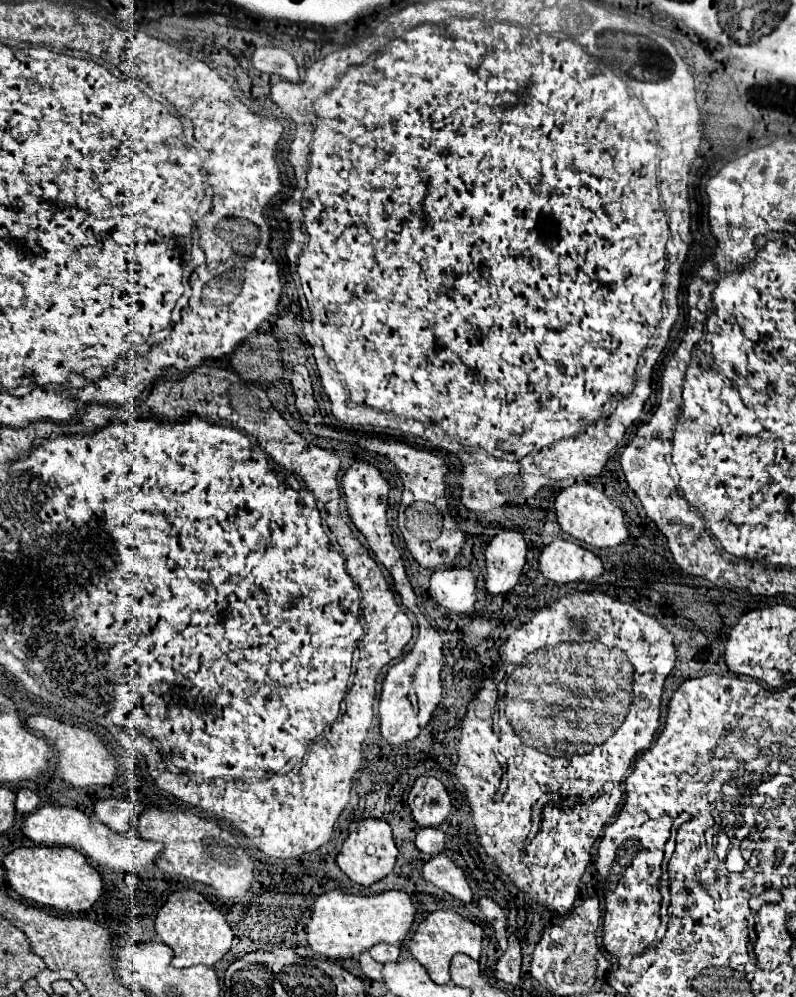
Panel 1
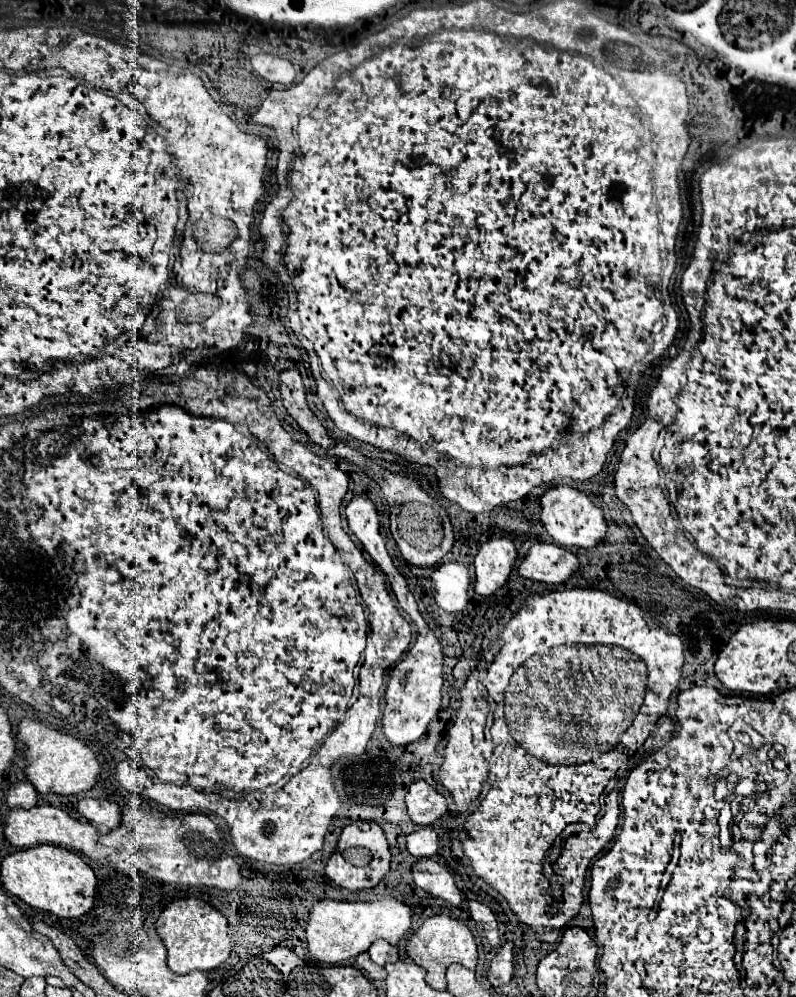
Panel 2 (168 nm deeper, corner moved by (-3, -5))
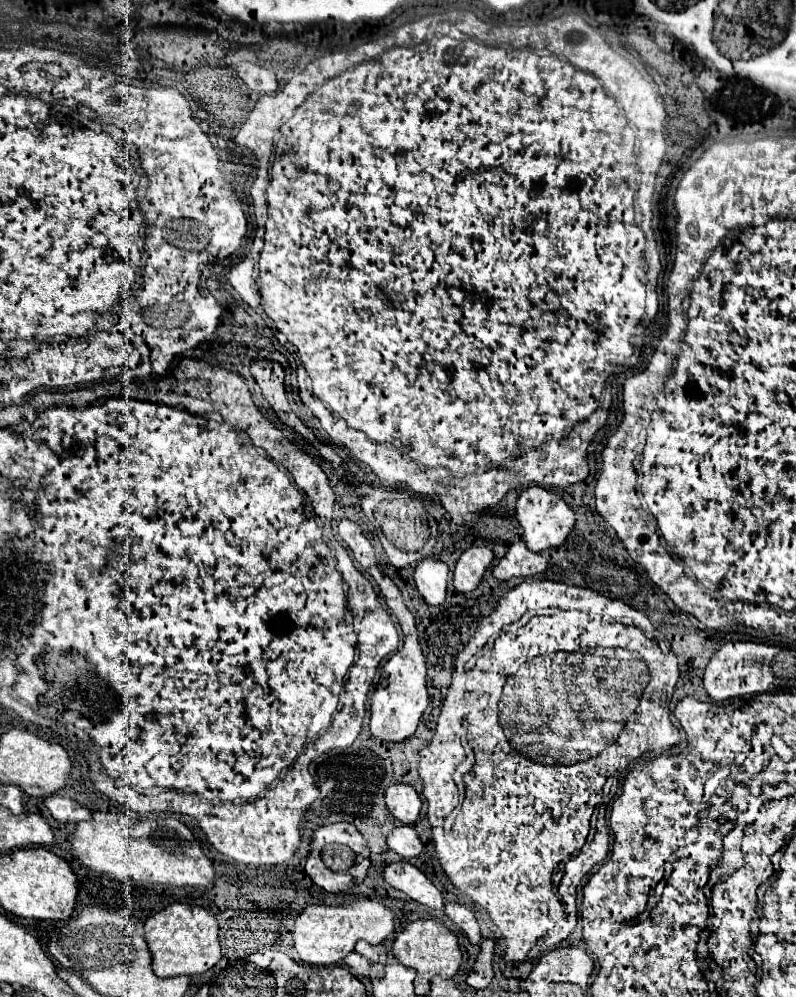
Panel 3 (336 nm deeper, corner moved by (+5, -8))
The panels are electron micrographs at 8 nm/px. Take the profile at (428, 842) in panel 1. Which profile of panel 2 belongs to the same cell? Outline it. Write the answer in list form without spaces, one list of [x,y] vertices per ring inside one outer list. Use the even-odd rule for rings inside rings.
[[[423,827],[411,835],[407,835],[407,849],[413,857],[433,857],[439,849],[439,837],[431,827]]]

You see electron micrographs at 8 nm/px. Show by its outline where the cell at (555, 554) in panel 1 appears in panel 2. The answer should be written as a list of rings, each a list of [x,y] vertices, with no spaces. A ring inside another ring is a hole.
[[[535,543],[523,559],[519,573],[541,583],[565,583],[579,569],[579,557],[555,543]]]

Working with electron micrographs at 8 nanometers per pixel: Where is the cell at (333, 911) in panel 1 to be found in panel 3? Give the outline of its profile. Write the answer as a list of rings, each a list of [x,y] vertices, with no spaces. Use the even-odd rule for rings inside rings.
[[[355,900],[345,906],[311,904],[295,918],[293,944],[303,964],[331,966],[353,952],[357,940],[381,944],[393,932],[393,912],[375,900]]]

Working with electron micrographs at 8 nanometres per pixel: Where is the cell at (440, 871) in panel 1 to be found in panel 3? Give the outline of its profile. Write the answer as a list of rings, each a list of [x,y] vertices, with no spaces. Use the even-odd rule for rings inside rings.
[[[399,860],[393,864],[387,864],[383,870],[383,878],[387,884],[391,884],[395,890],[405,892],[411,900],[425,904],[427,908],[433,910],[443,910],[443,896],[441,892],[433,886],[433,882],[413,864]]]

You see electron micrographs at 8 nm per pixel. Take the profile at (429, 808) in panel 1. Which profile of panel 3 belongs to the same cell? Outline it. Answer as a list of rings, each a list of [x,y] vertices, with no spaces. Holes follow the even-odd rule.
[[[391,784],[385,790],[385,806],[403,824],[413,824],[421,812],[421,798],[409,784]]]

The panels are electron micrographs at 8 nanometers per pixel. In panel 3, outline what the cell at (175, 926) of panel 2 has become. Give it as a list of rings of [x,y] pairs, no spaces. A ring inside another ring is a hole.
[[[171,904],[157,912],[155,916],[147,918],[145,922],[145,942],[149,944],[151,952],[151,968],[157,976],[169,978],[169,976],[195,976],[203,974],[209,968],[213,968],[221,960],[221,948],[217,940],[217,920],[201,906],[189,906],[189,904]]]

